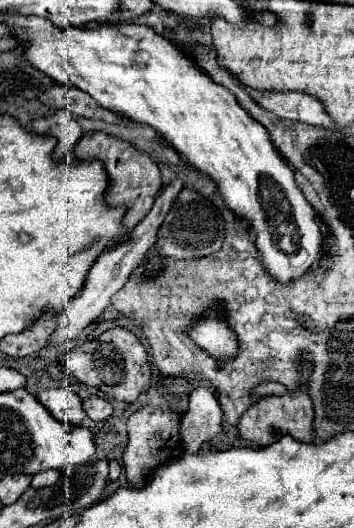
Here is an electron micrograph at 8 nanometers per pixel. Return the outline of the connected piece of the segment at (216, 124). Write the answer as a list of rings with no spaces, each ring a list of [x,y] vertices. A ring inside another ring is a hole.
[[[20,19],[20,27],[30,29],[28,35],[22,37],[22,41],[30,43],[28,47],[24,47],[24,55],[36,69],[56,79],[58,83],[88,93],[100,107],[112,113],[124,115],[134,123],[150,125],[192,167],[206,173],[218,185],[224,203],[254,231],[254,243],[262,267],[274,281],[288,285],[312,271],[312,267],[324,257],[326,227],[324,223],[320,223],[316,209],[310,205],[310,201],[298,187],[294,171],[284,163],[282,155],[276,151],[268,129],[256,119],[252,119],[226,87],[214,83],[166,37],[154,33],[146,25],[134,23],[98,25],[96,29],[58,29],[52,27],[48,19]]]

